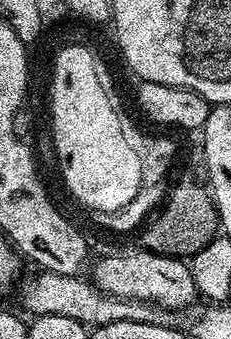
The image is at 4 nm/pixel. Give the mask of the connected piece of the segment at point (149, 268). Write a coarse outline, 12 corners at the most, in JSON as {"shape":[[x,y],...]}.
{"shape":[[150,253],[100,258],[95,288],[125,301],[189,310],[189,264]]}

